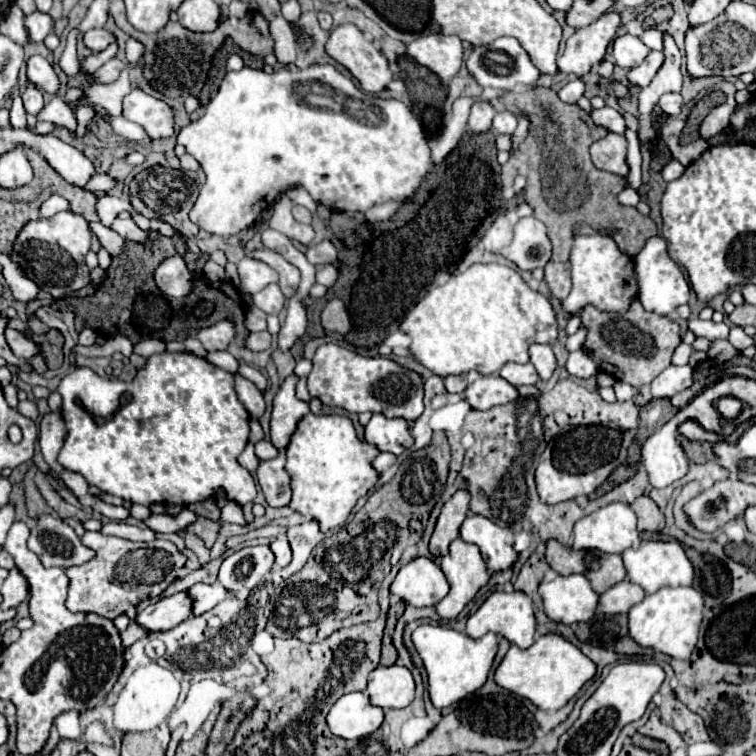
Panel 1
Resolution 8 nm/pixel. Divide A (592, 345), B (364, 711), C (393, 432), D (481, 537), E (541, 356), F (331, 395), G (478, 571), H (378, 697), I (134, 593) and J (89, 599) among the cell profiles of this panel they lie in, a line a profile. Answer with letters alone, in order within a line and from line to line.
A
B
C
D
E
F
G
H
I J

